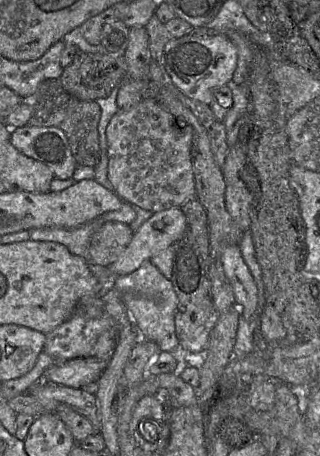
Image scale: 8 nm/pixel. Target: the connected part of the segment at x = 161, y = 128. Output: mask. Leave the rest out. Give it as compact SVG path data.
M142 98L142 100L128 110L118 110L111 118L106 129L107 137L107 157L108 157L108 179L112 185L113 191L125 202L136 205L144 210L153 213L169 208L181 208L181 206L192 198L196 198L195 179L193 172L192 145L194 139L193 128L182 119L177 119L168 111L163 109L153 98Z

